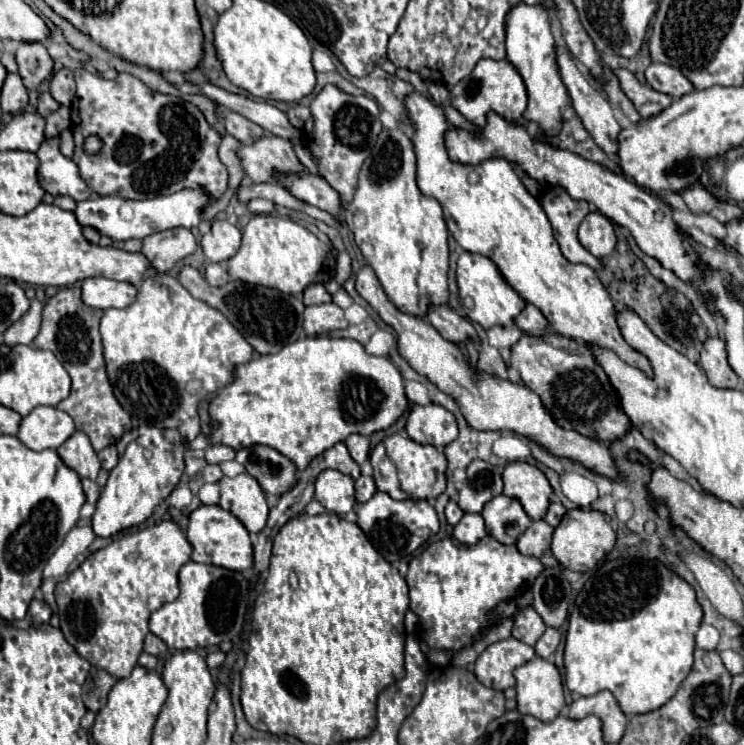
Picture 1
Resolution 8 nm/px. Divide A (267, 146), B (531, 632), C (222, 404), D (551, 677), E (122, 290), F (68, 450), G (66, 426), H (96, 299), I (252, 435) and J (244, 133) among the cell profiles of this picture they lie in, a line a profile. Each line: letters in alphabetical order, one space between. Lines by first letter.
A
B
C I
D
E H
F
G
J

